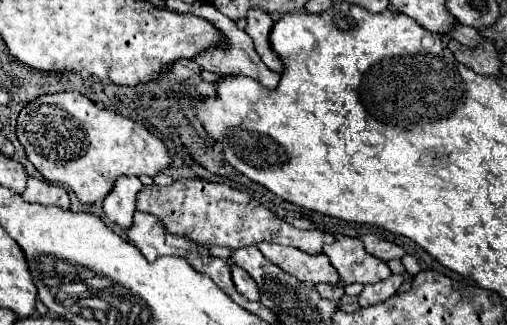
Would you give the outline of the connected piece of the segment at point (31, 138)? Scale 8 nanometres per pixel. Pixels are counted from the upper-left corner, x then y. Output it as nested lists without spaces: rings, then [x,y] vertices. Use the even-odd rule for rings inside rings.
[[[58,92],[58,94],[44,94],[34,98],[20,110],[16,132],[34,168],[48,182],[72,188],[82,204],[102,202],[104,196],[112,190],[114,180],[118,176],[124,174],[154,176],[170,166],[170,154],[158,136],[148,132],[140,122],[134,122],[116,112],[94,106],[94,102],[80,92]]]

